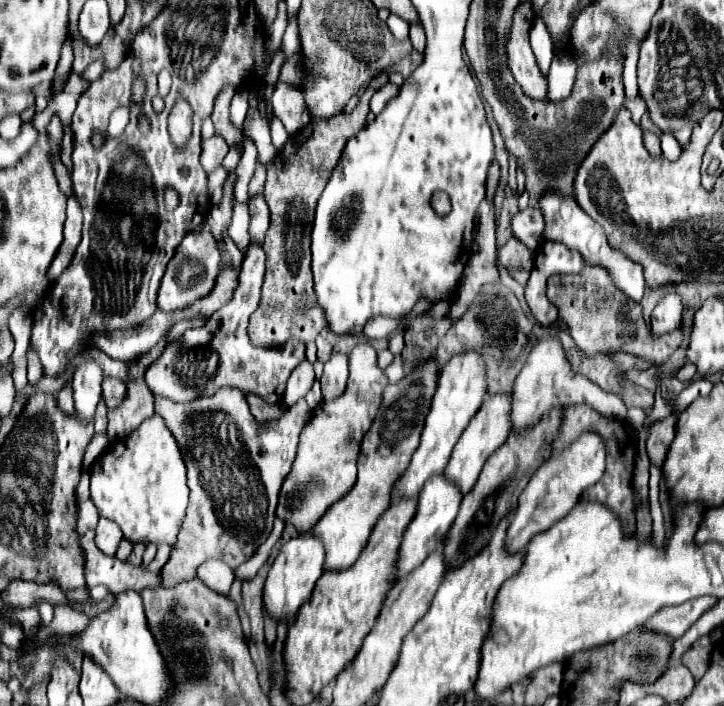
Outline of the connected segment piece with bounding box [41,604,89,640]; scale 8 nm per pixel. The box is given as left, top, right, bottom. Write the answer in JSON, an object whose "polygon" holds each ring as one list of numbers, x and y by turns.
{"polygon":[[58,604,54,607,53,624,43,628,41,640,47,640,51,634,60,633,63,635,81,634,89,626,89,616,73,610,68,605]]}

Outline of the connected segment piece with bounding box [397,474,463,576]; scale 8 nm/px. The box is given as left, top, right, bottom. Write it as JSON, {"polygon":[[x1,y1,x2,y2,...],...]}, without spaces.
{"polygon":[[443,474,427,480,427,484,423,486,423,492,419,494,417,514,415,514,413,522,409,524,407,532,403,534,403,544,401,544,399,560,397,560,397,576,409,574,413,568,417,568,429,556,431,550,435,550,439,540,449,532,451,524,455,522,461,498,463,498,463,494,459,492,459,488,455,484,451,484,451,480,447,480]]}

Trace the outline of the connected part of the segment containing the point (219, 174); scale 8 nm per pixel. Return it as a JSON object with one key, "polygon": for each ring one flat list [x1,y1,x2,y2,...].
{"polygon":[[215,168,215,172,209,174,209,198,211,198,211,204,219,202,219,198,221,198,221,186,225,182,225,176,227,176,227,172,223,168]]}

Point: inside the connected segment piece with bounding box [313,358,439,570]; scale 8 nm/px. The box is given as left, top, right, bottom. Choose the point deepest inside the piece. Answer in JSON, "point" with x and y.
{"point":[387,448]}

